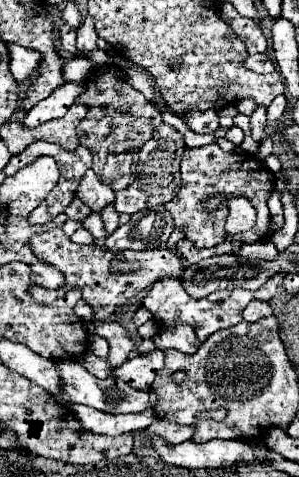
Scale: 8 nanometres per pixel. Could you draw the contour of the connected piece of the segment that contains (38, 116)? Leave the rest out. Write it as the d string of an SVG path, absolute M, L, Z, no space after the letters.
M67 82L55 92L51 92L45 100L41 100L35 108L31 108L23 120L25 128L35 128L47 120L61 118L71 104L77 104L77 98L83 94L83 82Z

